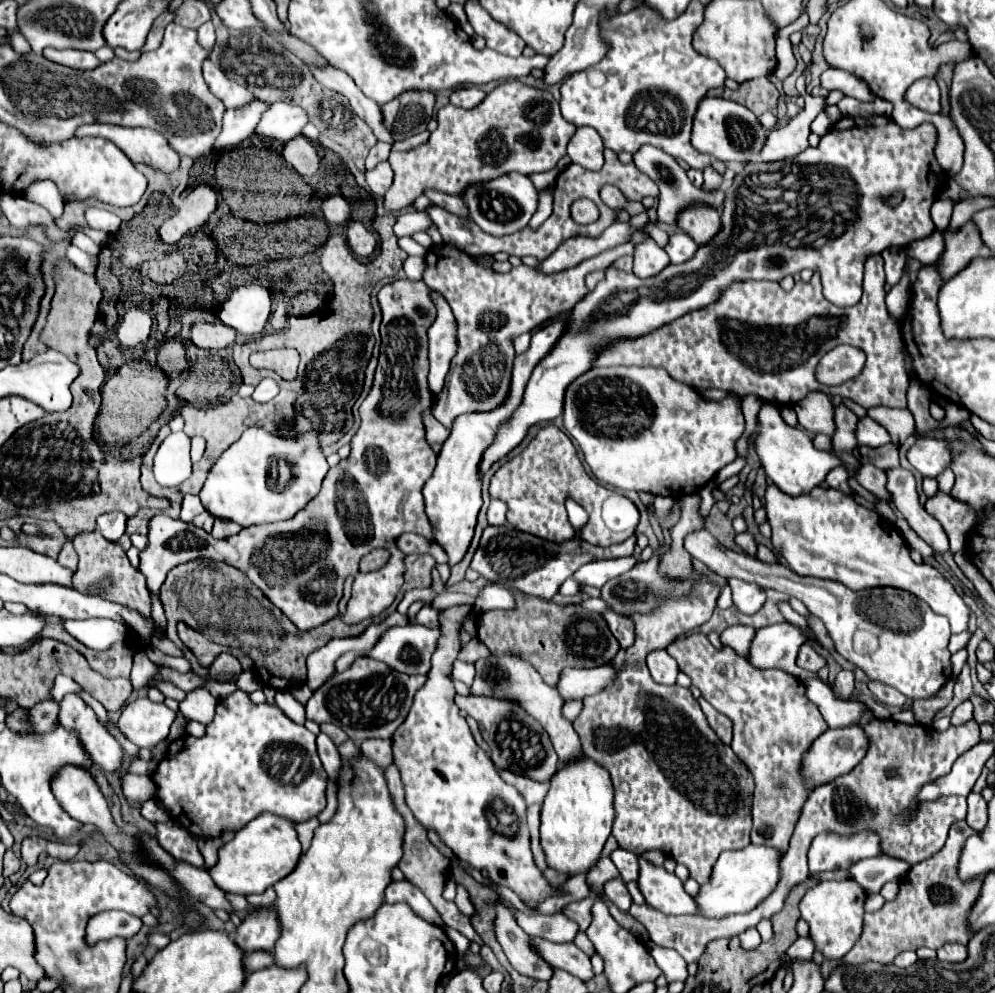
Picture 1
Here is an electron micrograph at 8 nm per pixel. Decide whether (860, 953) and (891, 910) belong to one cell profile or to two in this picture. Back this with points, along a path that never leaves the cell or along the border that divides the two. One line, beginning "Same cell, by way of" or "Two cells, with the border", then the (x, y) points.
Same cell, by way of (864, 944), (876, 919)

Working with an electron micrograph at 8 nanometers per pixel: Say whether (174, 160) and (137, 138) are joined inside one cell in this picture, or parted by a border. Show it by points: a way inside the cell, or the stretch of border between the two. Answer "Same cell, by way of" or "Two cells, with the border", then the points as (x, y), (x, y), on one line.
Same cell, by way of (156, 152)

